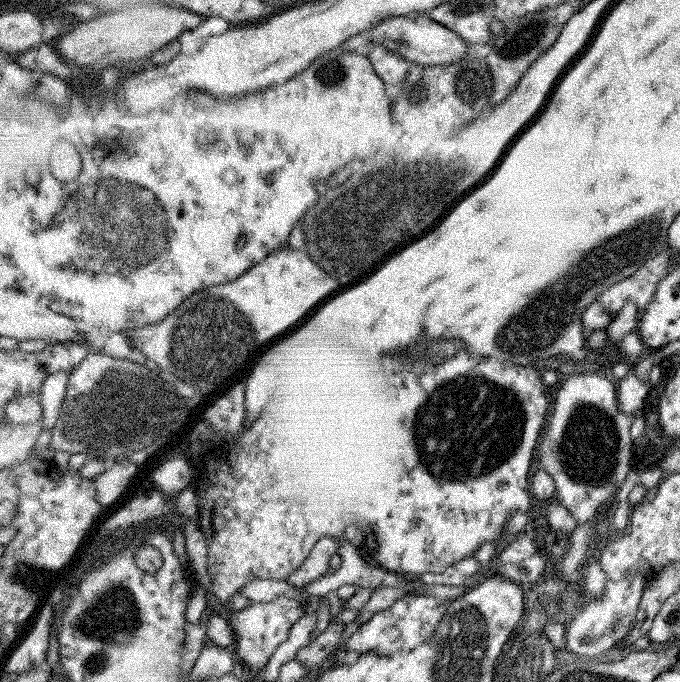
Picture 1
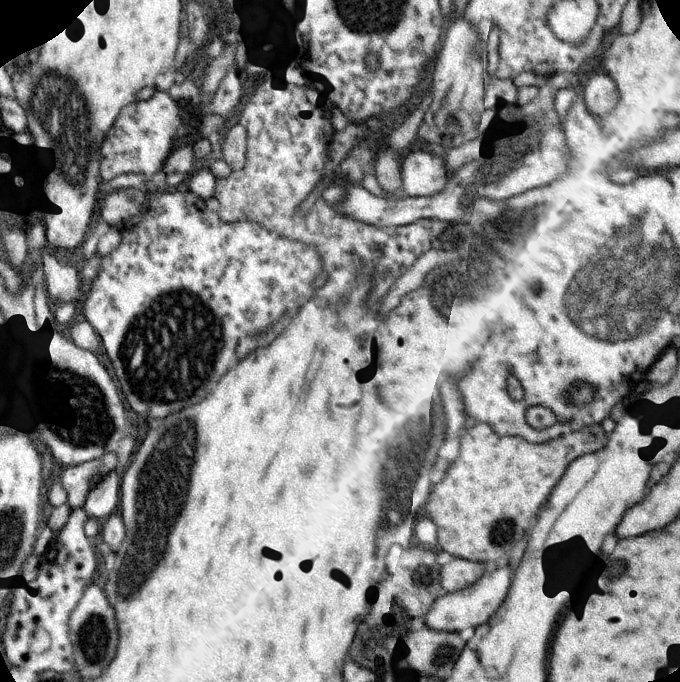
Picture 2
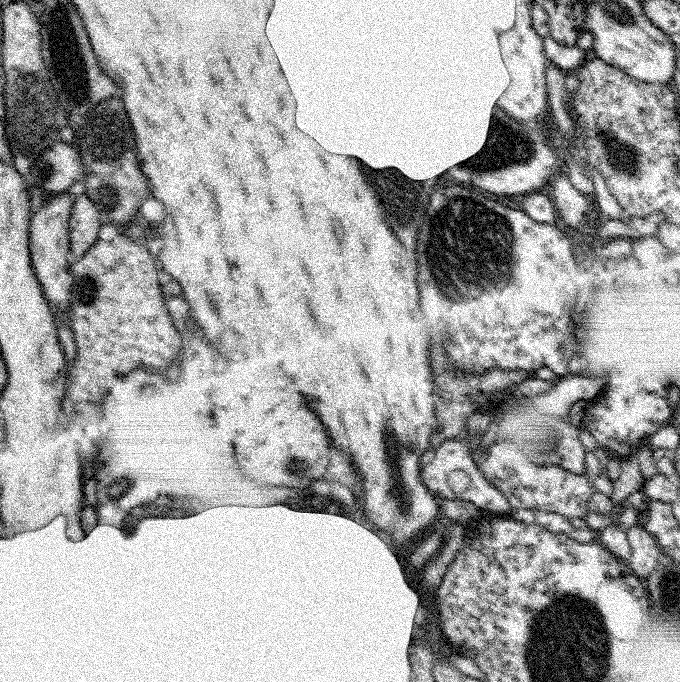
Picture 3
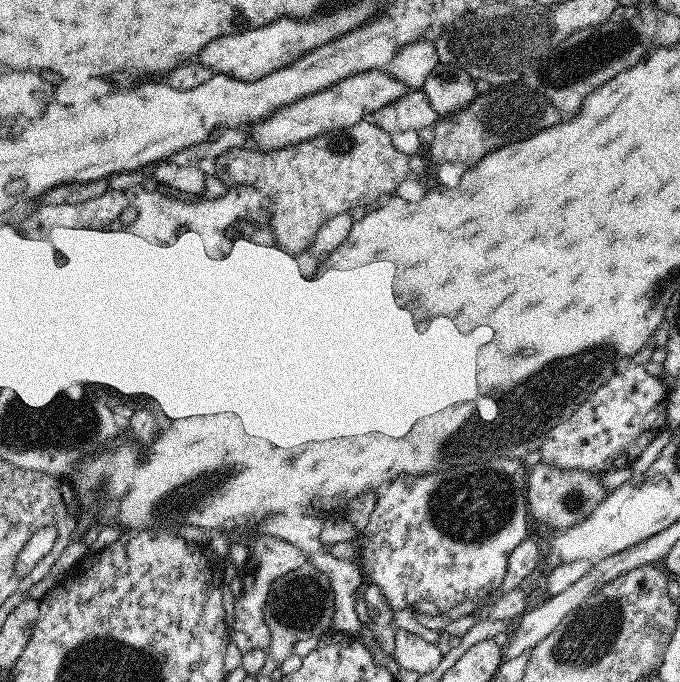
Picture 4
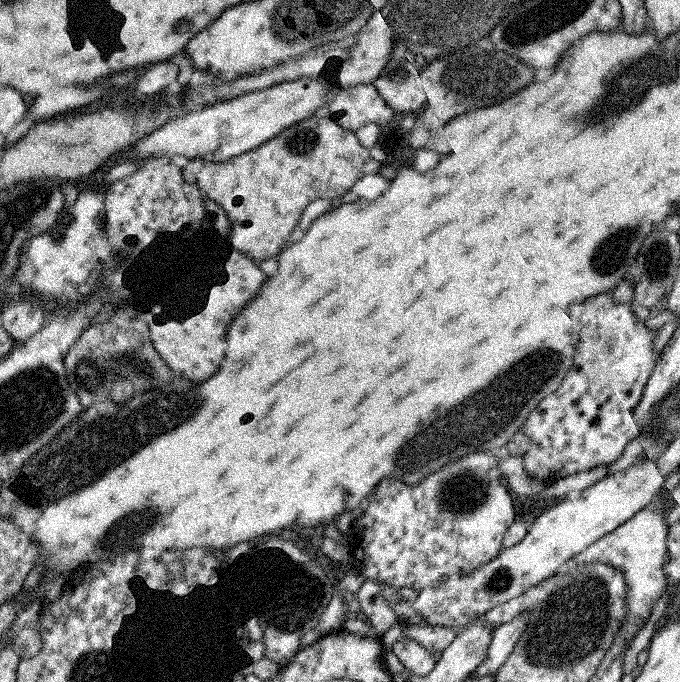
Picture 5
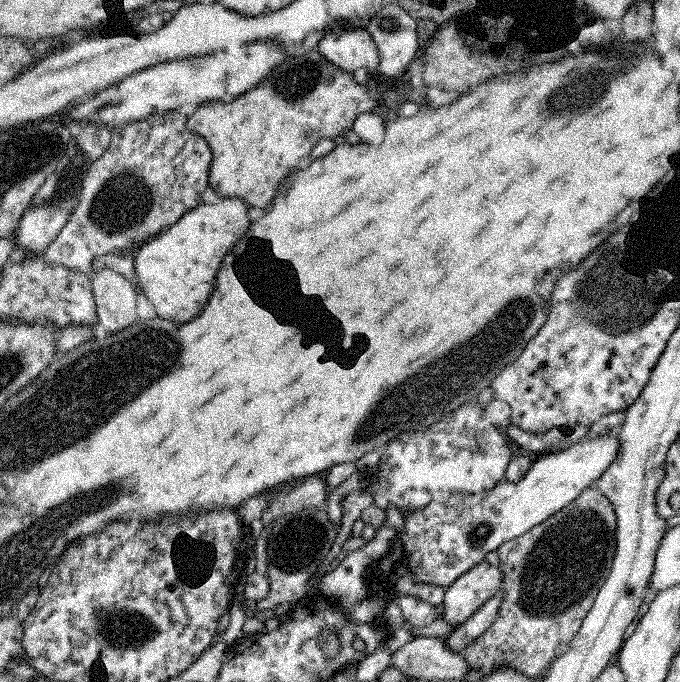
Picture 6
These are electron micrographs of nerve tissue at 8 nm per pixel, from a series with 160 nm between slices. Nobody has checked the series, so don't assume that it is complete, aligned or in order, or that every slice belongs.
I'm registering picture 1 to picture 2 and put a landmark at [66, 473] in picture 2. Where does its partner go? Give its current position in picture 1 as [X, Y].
[624, 385]

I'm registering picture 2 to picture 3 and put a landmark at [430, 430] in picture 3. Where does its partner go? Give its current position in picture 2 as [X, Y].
[331, 239]

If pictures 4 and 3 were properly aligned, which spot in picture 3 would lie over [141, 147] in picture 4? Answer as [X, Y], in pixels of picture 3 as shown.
[64, 487]

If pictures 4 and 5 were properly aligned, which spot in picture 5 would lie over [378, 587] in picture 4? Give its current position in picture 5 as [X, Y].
[370, 578]

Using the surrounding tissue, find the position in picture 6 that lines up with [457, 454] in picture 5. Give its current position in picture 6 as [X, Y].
[459, 393]

